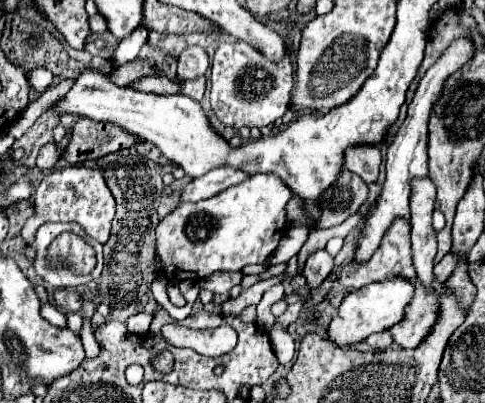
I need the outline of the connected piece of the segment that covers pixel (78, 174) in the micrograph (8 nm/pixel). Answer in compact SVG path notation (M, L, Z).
M63 166L47 174L41 184L35 190L35 212L25 222L21 236L25 244L31 244L35 240L35 232L39 226L47 222L59 222L59 220L71 220L81 224L91 238L105 244L111 236L111 220L115 216L115 200L109 192L103 174L97 168L85 168L85 166Z

